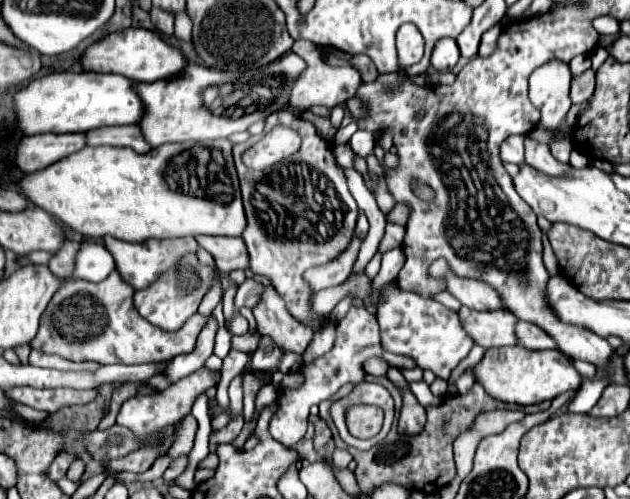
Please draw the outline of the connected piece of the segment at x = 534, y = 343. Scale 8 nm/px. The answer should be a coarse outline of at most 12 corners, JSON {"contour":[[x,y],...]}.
{"contour":[[519,320],[517,344],[529,350],[555,348],[553,338],[539,326]]}

